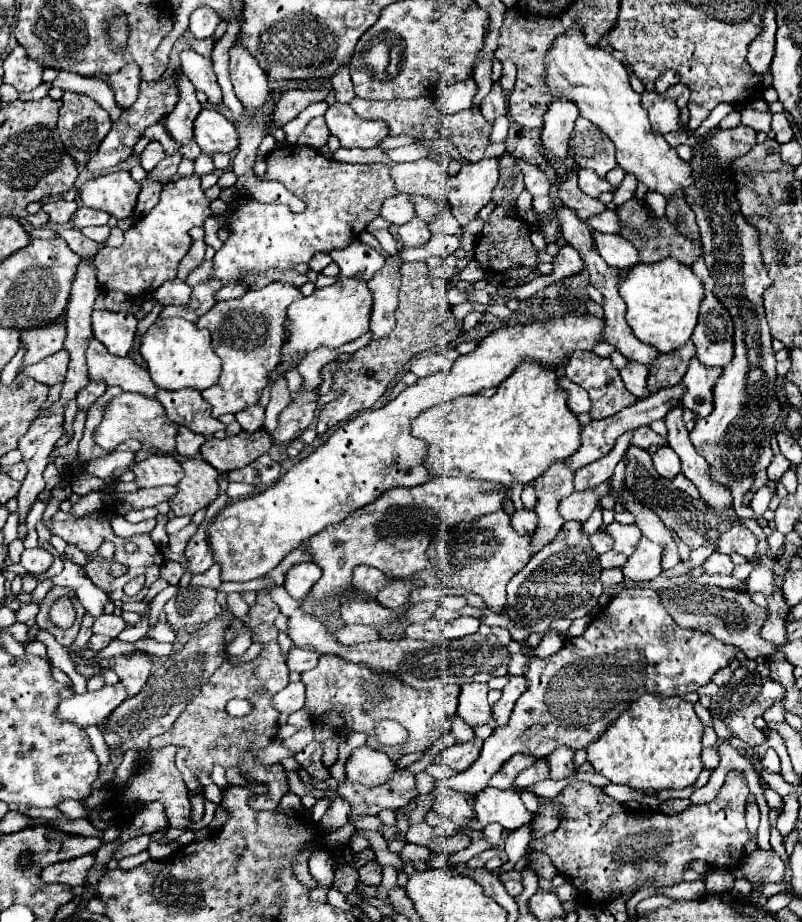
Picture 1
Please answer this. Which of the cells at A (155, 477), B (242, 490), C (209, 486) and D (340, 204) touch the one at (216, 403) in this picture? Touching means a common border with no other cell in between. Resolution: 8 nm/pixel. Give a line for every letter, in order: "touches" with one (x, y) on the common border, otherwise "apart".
A: apart
B: apart
C: apart
D: touches (206, 311)

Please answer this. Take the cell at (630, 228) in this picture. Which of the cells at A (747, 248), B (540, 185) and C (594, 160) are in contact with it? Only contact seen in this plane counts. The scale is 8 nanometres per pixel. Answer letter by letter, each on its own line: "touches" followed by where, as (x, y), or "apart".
A: touches (702, 251)
B: apart
C: apart

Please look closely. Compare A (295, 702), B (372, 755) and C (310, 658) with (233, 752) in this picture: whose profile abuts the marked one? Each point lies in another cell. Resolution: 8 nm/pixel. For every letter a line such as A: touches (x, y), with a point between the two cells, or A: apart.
A: touches (272, 696)
B: apart
C: touches (286, 664)

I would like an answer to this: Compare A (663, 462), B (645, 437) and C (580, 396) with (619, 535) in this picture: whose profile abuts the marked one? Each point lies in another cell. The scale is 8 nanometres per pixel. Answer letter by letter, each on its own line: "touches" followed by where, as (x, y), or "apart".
A: apart
B: apart
C: apart

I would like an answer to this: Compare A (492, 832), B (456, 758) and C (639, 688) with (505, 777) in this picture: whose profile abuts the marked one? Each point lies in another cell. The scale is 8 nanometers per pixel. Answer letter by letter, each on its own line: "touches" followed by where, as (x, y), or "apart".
A: apart
B: apart
C: touches (508, 760)

